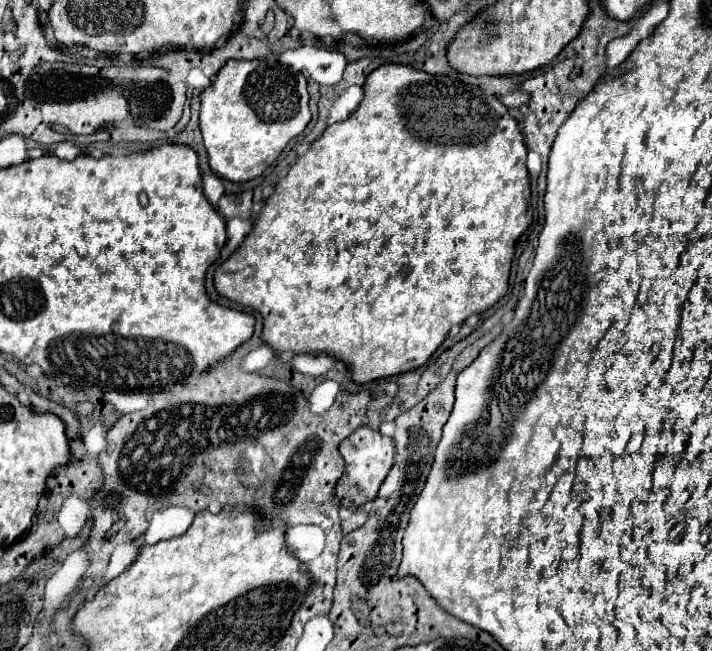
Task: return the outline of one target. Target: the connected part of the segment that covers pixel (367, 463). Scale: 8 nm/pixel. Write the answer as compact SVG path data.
M370 427L356 429L348 439L340 443L340 455L344 459L344 475L340 477L336 485L336 497L344 507L358 509L366 501L374 499L382 481L386 479L388 471L392 469L394 459L394 441L390 437L384 437L380 431L374 431Z

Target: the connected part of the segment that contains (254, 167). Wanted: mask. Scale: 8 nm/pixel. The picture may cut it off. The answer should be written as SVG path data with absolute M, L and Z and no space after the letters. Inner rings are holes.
M232 59L218 71L212 85L202 91L200 129L204 137L204 147L208 151L210 167L218 177L234 183L260 177L278 159L290 139L306 129L310 119L312 115L308 109L308 89L304 75L300 71L288 71L272 59Z

